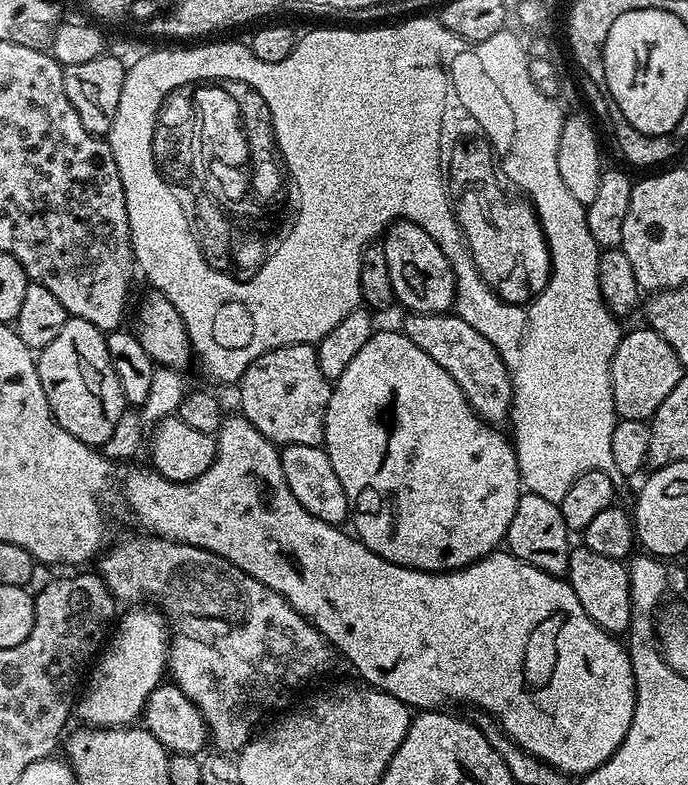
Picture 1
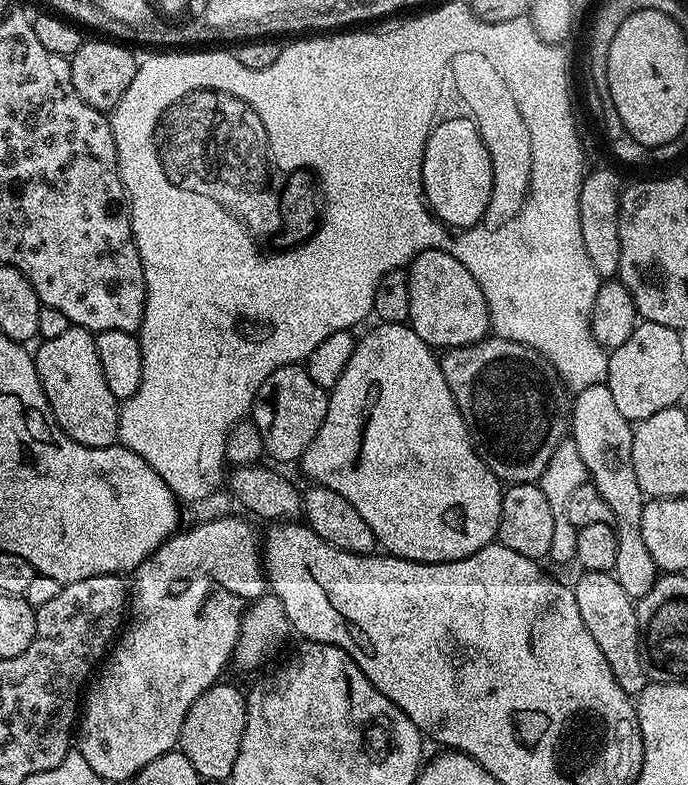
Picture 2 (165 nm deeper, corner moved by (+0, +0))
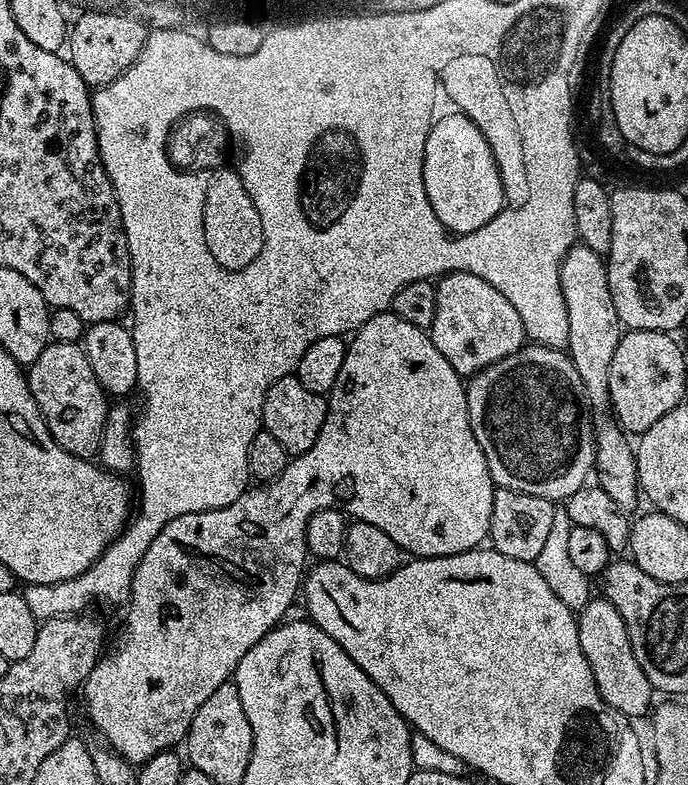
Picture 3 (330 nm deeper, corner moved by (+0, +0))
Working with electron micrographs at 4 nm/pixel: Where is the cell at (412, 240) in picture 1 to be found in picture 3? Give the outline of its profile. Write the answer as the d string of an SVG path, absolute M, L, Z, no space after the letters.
M449 272L447 276L441 276L435 281L436 286L436 309L434 310L434 322L430 329L430 335L434 346L454 366L454 370L461 378L471 378L477 372L481 372L486 366L506 358L510 354L517 352L519 348L525 347L526 337L522 318L518 318L518 310L510 306L510 302L490 282L482 282L469 272Z

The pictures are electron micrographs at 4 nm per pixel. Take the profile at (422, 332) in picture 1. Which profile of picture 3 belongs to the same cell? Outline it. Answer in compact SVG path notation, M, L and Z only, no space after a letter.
M535 342L519 348L514 354L486 366L481 372L477 372L466 384L466 406L470 414L470 430L474 430L474 438L478 438L478 446L482 446L482 454L486 454L486 466L492 475L492 483L496 488L509 488L522 494L534 494L538 498L546 498L553 502L567 501L574 490L585 487L584 480L593 471L596 463L596 445L594 443L594 424L588 421L588 412L584 409L583 400L586 399L584 383L578 378L578 370L574 370L574 362L568 356L567 351L558 348L548 348L544 344Z

